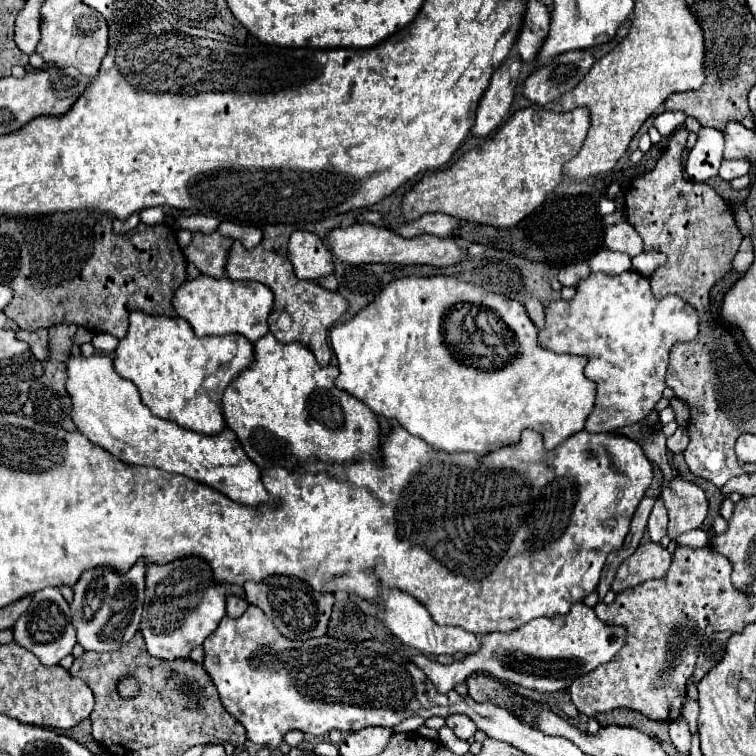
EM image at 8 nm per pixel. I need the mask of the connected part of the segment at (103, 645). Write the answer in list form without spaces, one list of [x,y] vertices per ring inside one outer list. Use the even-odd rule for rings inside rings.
[[[139,559],[127,573],[119,573],[111,567],[91,567],[85,569],[81,579],[73,585],[73,601],[71,601],[71,621],[73,627],[77,629],[77,643],[85,649],[85,651],[117,651],[121,645],[125,645],[139,629],[139,621],[141,621],[141,609],[143,609],[143,601],[145,601],[145,559]]]

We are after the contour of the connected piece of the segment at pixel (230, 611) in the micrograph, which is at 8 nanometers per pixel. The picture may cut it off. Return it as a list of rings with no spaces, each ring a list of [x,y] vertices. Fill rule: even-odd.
[[[227,595],[227,615],[229,617],[241,617],[245,611],[247,611],[249,603],[241,597],[235,597],[235,595]]]

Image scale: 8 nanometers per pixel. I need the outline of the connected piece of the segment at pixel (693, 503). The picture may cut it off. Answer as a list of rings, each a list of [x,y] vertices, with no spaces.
[[[675,477],[669,485],[663,485],[661,499],[669,511],[667,537],[675,541],[681,533],[701,527],[707,517],[707,497],[695,483]]]

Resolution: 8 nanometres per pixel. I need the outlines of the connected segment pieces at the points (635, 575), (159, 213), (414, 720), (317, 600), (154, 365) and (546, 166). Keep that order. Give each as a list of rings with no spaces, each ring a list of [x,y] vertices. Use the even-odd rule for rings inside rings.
[[[643,543],[635,553],[621,563],[613,579],[613,591],[619,593],[629,587],[637,587],[651,579],[663,579],[671,567],[673,555],[659,543]]]
[[[157,207],[157,209],[143,209],[143,211],[139,213],[139,217],[141,217],[143,223],[159,225],[159,223],[163,223],[163,219],[165,219],[165,211],[163,211],[161,207]]]
[[[409,717],[403,723],[399,723],[397,727],[393,727],[395,733],[415,733],[419,731],[419,727],[423,727],[423,719],[421,717]]]
[[[271,575],[265,581],[247,581],[243,585],[245,597],[251,605],[263,609],[263,613],[273,621],[281,635],[289,639],[311,639],[321,637],[327,631],[327,621],[331,617],[331,607],[335,603],[335,595],[319,593],[309,583],[291,577],[291,575]]]
[[[133,313],[129,331],[115,349],[113,365],[121,377],[137,385],[141,401],[153,415],[203,435],[217,435],[227,427],[221,411],[223,393],[253,363],[253,353],[253,345],[243,335],[199,339],[181,317],[165,319]]]
[[[535,107],[519,109],[491,135],[491,139],[485,139],[477,147],[463,153],[453,165],[425,173],[423,179],[417,181],[409,193],[405,193],[399,205],[401,217],[405,221],[415,221],[423,213],[439,211],[473,223],[487,223],[493,227],[513,227],[529,213],[533,213],[545,201],[547,193],[551,193],[555,185],[563,179],[561,169],[569,159],[573,159],[579,153],[587,131],[589,131],[589,113],[585,111],[585,107],[565,113],[553,113]]]

